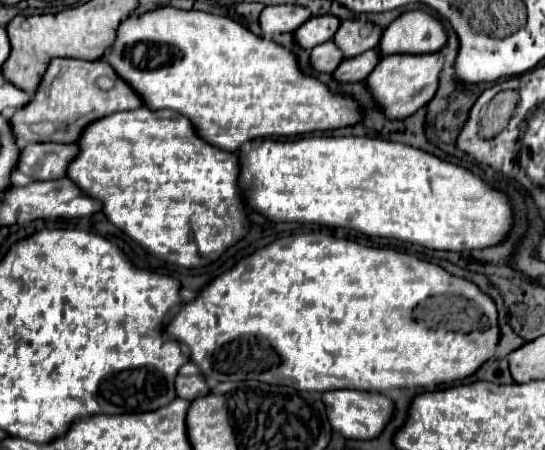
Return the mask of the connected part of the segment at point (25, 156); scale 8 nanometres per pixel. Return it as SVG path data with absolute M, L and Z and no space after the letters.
M59 143L27 145L21 151L17 171L39 181L61 179L67 175L67 167L77 157L77 153L79 147L75 145L59 145Z

